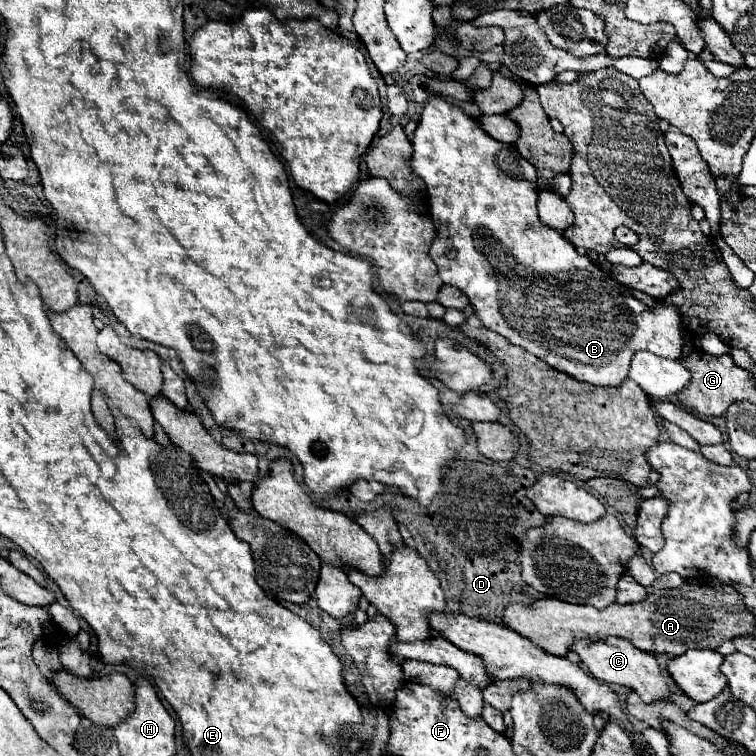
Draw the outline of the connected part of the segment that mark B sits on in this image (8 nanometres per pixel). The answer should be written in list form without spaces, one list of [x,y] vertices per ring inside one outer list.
[[[443,98],[425,102],[413,136],[411,166],[429,192],[431,218],[437,232],[429,256],[437,264],[441,280],[459,288],[469,298],[481,322],[493,332],[535,354],[551,368],[581,382],[605,388],[623,382],[631,358],[639,350],[651,350],[663,358],[681,356],[687,336],[681,328],[681,314],[677,314],[677,308],[665,306],[661,300],[649,308],[635,300],[627,286],[617,284],[607,272],[601,272],[601,268],[593,264],[598,259],[595,251],[587,250],[589,260],[587,256],[581,256],[571,242],[565,242],[557,230],[543,226],[537,218],[539,188],[535,166],[513,146],[487,136],[463,110],[447,104]]]

